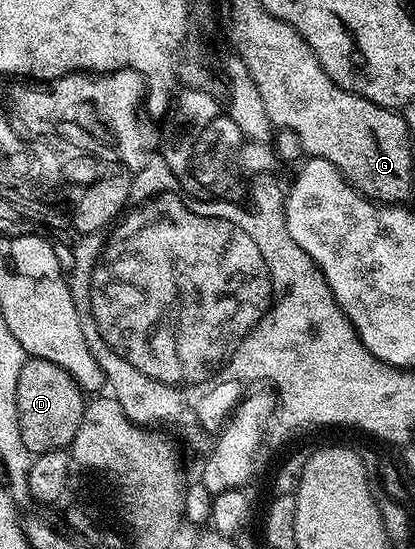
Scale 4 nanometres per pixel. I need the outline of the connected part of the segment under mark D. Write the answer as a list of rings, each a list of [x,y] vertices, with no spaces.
[[[28,358],[22,372],[18,372],[16,399],[22,444],[33,456],[71,447],[78,424],[82,424],[86,395],[70,372],[58,368],[58,364],[50,364],[50,360]]]

